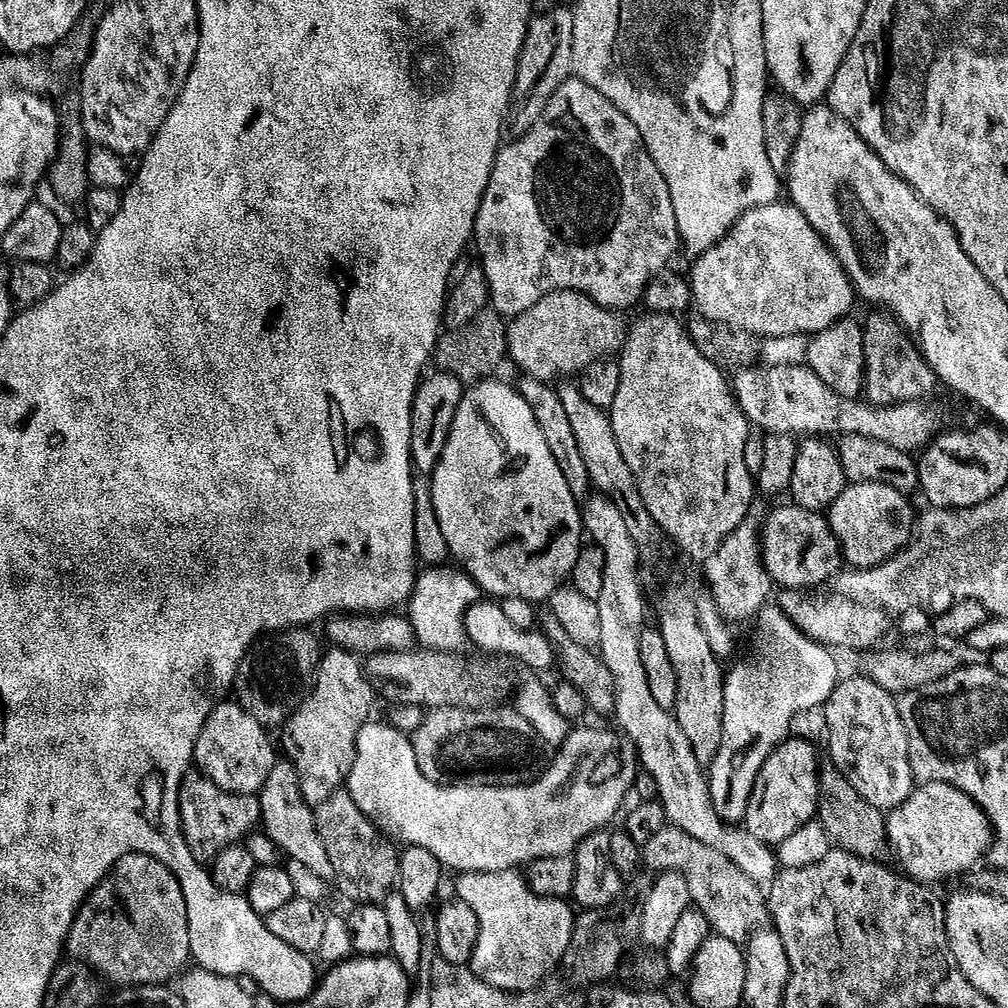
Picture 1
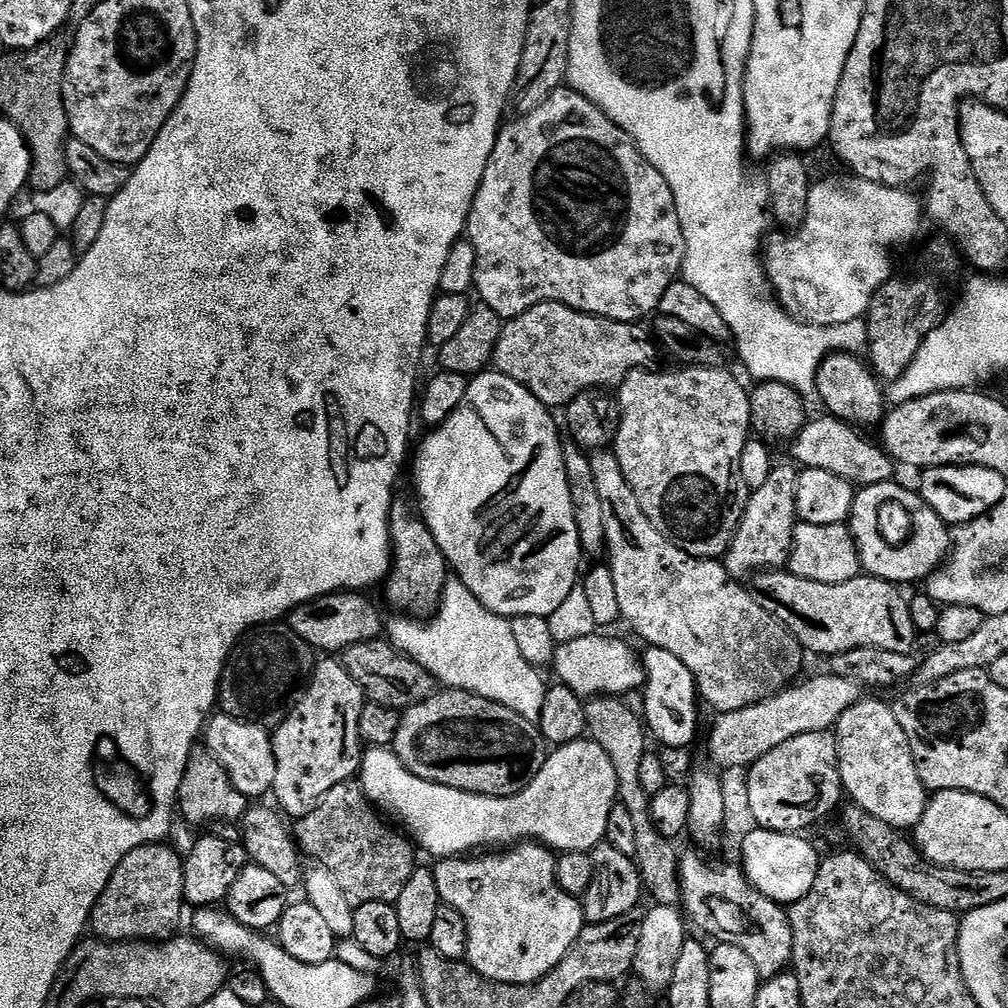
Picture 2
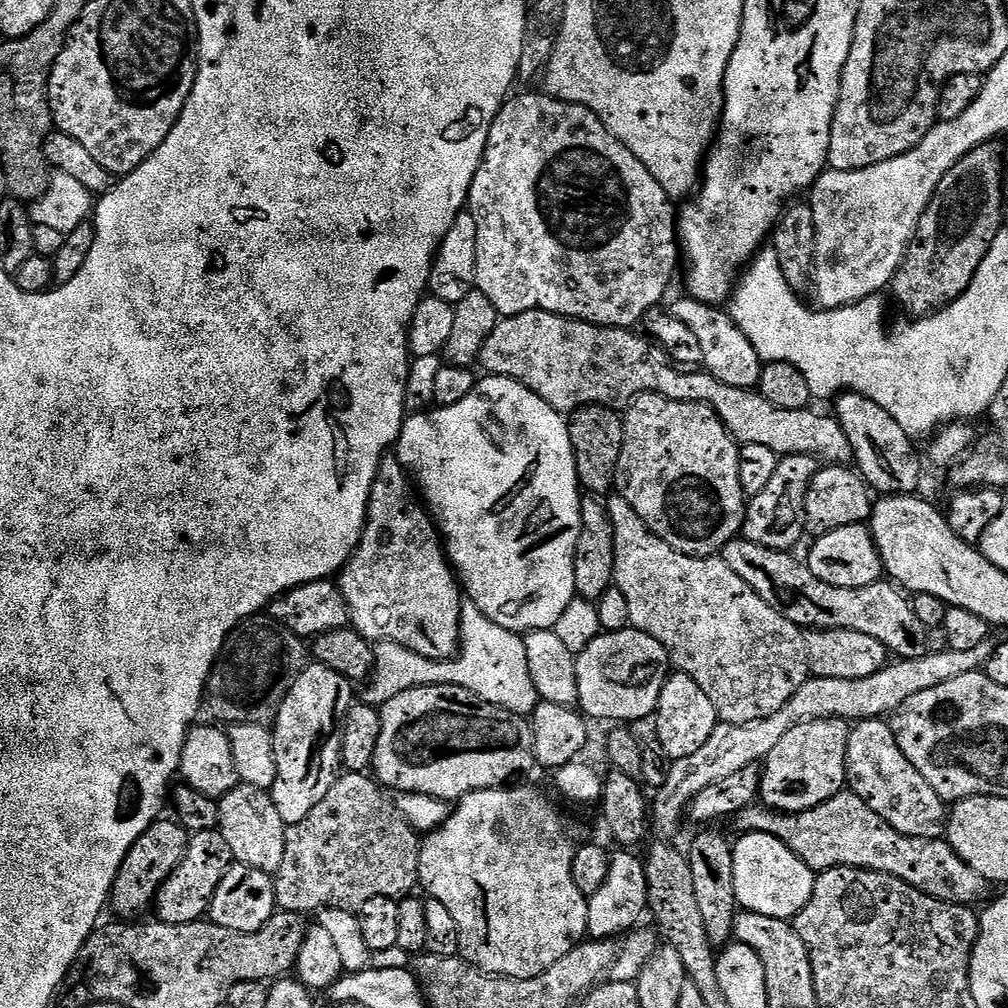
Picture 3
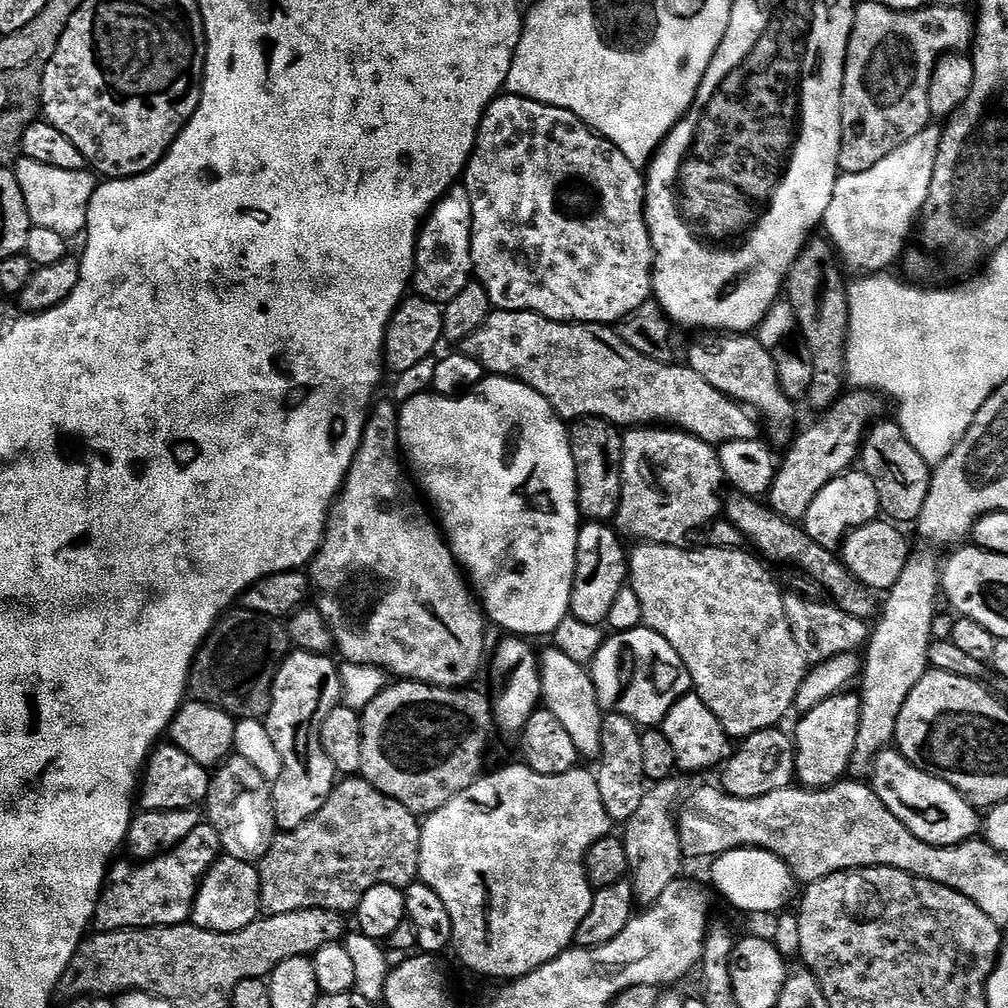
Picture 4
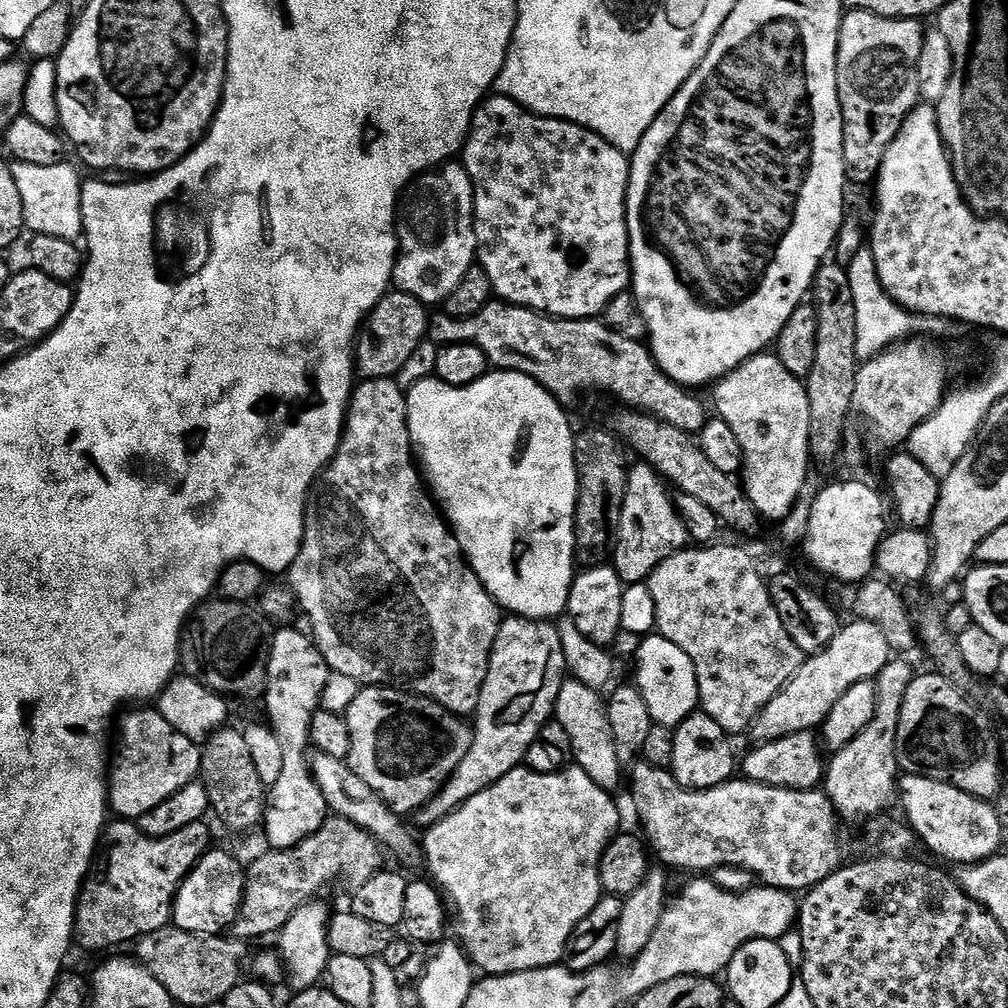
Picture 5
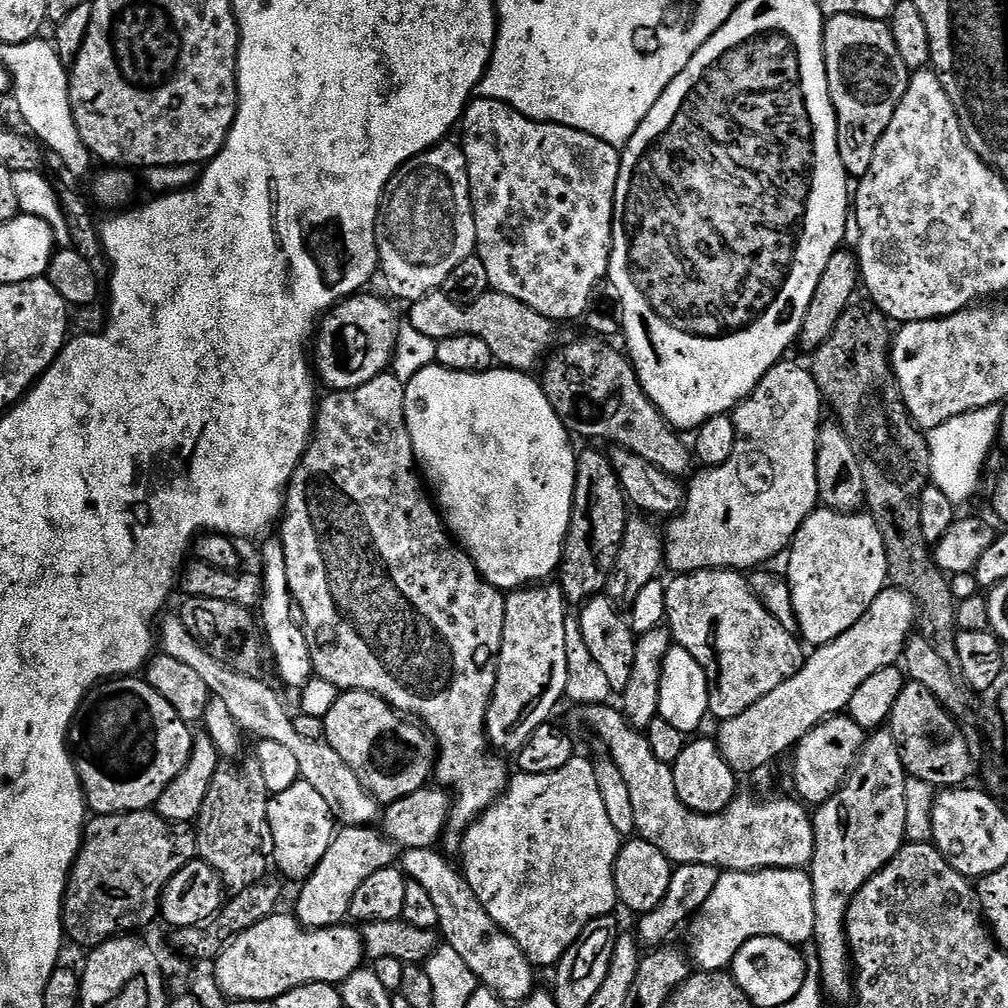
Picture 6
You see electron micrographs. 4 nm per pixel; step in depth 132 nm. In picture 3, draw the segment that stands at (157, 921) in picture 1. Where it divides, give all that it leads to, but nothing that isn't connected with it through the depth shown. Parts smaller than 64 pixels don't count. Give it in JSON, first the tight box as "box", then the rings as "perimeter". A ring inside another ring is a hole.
{"box":[110,818,190,918],"perimeter":[[[161,818],[155,820],[130,846],[122,866],[118,870],[115,882],[112,883],[110,908],[117,912],[120,918],[140,918],[144,911],[151,909],[156,897],[156,891],[164,884],[166,878],[179,866],[188,852],[190,833],[183,824],[175,819]]]}

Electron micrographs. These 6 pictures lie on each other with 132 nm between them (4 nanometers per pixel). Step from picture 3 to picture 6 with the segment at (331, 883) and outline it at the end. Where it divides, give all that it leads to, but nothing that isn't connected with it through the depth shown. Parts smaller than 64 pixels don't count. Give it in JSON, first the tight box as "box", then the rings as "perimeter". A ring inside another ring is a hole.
{"box":[171,878,280,961],"perimeter":[[[265,878],[256,885],[250,886],[242,892],[237,892],[220,909],[219,914],[210,918],[205,924],[198,926],[186,926],[175,929],[171,933],[172,944],[188,960],[208,960],[215,961],[217,956],[222,954],[222,950],[238,934],[250,930],[250,926],[258,926],[266,918],[277,915],[280,904],[280,888],[272,881],[272,878]]]}

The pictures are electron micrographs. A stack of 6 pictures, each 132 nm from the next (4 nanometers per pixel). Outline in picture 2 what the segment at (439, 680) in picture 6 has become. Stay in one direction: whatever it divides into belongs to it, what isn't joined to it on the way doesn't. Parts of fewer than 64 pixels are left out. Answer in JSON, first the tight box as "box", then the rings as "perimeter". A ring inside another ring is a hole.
{"box":[383,499,450,618],"perimeter":[[[400,499],[392,501],[392,570],[383,588],[389,602],[404,611],[401,613],[424,618],[440,607],[440,595],[444,593],[444,582],[449,579],[450,569],[438,542],[434,542],[434,534],[430,534],[417,509]]]}

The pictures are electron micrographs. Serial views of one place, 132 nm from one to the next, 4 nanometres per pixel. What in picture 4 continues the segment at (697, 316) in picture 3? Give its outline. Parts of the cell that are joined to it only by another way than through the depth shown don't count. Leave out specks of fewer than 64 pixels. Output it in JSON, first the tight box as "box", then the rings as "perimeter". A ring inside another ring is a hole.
{"box":[686,334,797,445],"perimeter":[[[752,334],[697,336],[700,337],[688,348],[686,357],[688,367],[702,374],[702,378],[706,378],[706,382],[710,382],[714,390],[722,390],[722,394],[759,414],[766,425],[766,432],[769,432],[778,443],[787,445],[794,436],[792,427],[796,424],[797,405],[784,393],[782,386],[778,386],[776,363],[771,351],[762,347],[759,339]]]}

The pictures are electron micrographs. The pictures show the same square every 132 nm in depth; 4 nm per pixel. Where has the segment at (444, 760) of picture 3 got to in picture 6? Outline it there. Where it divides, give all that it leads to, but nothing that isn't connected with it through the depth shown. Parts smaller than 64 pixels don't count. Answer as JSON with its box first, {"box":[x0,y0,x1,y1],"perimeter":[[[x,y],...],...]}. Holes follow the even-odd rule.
{"box":[322,691,438,805],"perimeter":[[[341,691],[334,706],[330,706],[330,714],[324,716],[322,727],[323,740],[342,757],[342,762],[346,762],[350,770],[354,770],[354,774],[358,774],[358,782],[362,782],[362,786],[381,805],[398,802],[398,798],[414,794],[414,790],[425,787],[433,779],[438,755],[436,741],[419,723],[391,708],[381,696],[369,692]]]}

